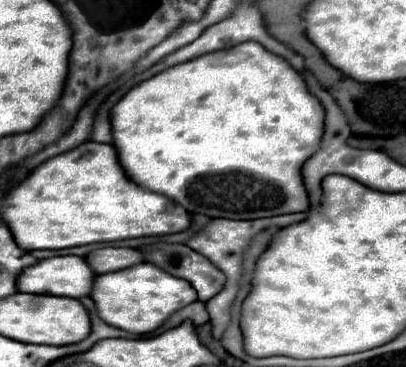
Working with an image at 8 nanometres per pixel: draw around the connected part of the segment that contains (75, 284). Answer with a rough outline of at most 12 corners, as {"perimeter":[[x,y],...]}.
{"perimeter":[[63,255],[25,267],[21,293],[79,299],[95,273],[83,257]]}

